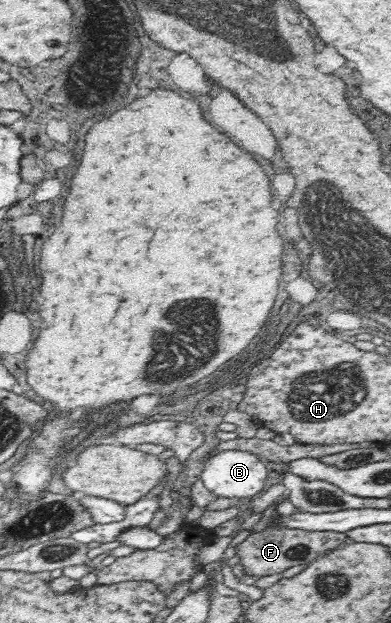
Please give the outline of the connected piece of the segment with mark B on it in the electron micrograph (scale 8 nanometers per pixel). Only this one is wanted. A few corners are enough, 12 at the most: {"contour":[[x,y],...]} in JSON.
{"contour":[[241,450],[213,455],[200,480],[217,498],[265,490],[266,461]]}

